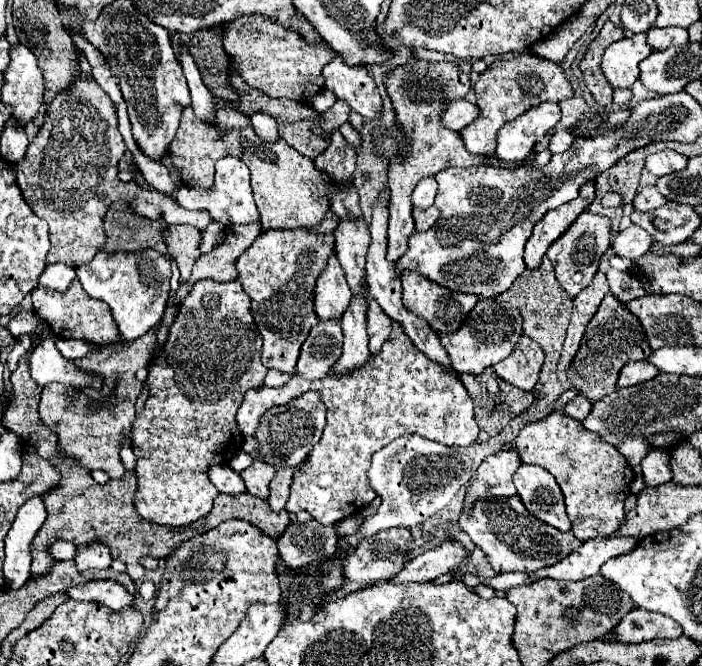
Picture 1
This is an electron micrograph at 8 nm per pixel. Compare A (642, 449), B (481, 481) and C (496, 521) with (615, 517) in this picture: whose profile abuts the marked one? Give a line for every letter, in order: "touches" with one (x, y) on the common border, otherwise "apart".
A: touches (622, 456)
B: touches (519, 455)
C: touches (576, 536)

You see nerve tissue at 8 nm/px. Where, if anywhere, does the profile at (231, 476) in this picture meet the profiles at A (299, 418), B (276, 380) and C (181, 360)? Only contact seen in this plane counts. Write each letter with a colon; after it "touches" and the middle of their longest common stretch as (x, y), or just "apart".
A: apart
B: apart
C: touches (209, 479)

